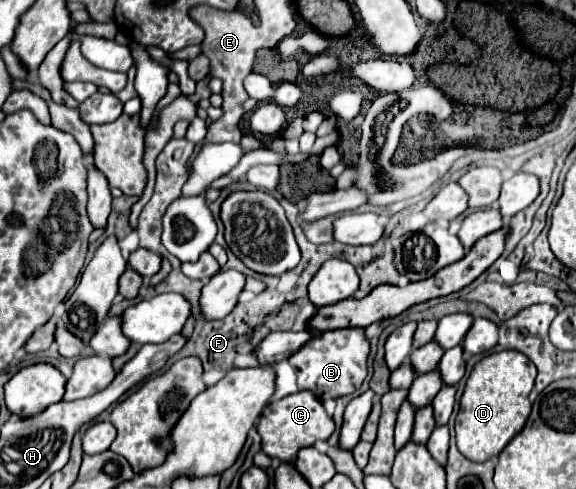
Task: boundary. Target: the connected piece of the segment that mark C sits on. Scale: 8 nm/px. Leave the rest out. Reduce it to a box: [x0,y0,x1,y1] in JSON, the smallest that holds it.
[257,391,335,463]

